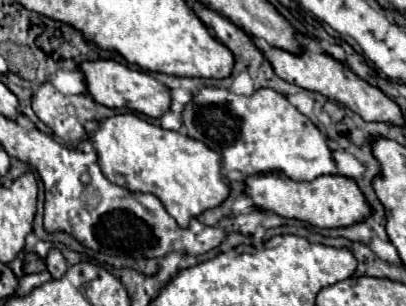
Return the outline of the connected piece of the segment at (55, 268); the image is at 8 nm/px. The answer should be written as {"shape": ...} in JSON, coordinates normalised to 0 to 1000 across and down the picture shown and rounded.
{"shape":[[[126,817],[116,830],[111,856],[116,856],[116,882],[126,889],[131,908],[150,908],[165,889],[165,856],[160,856],[160,843],[155,843],[155,830],[145,817]]]}

